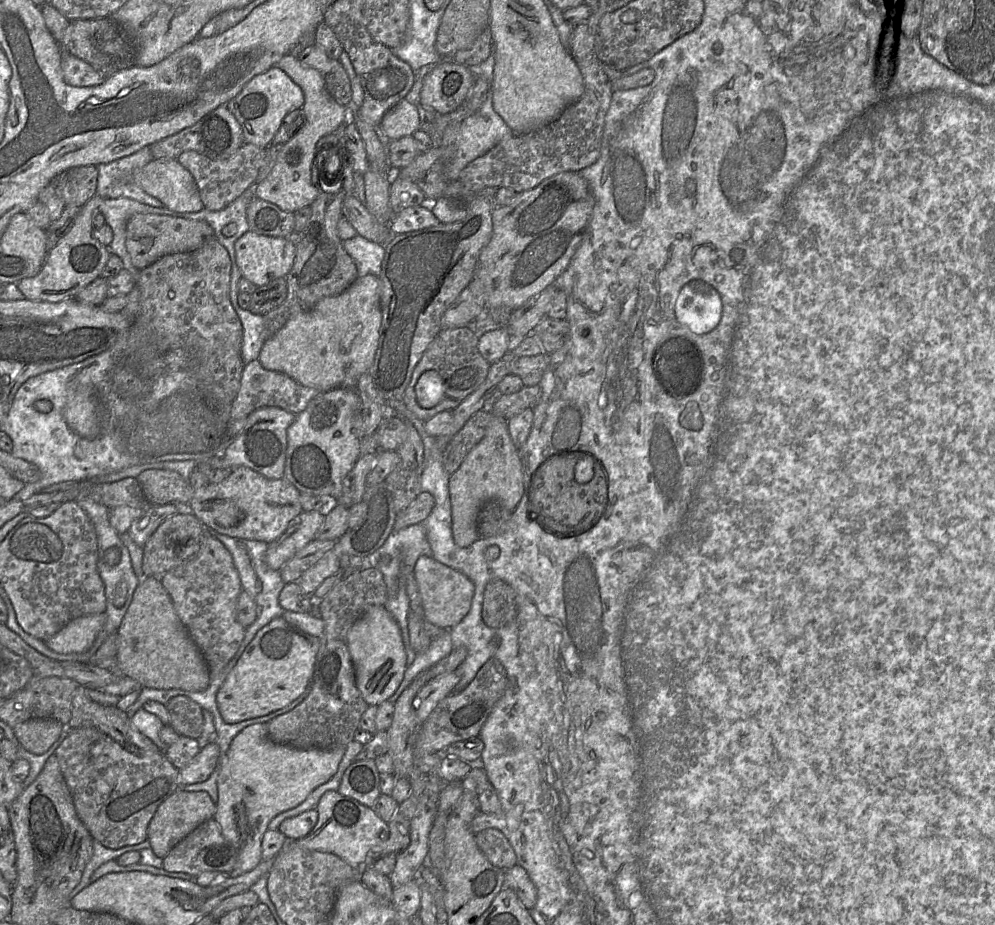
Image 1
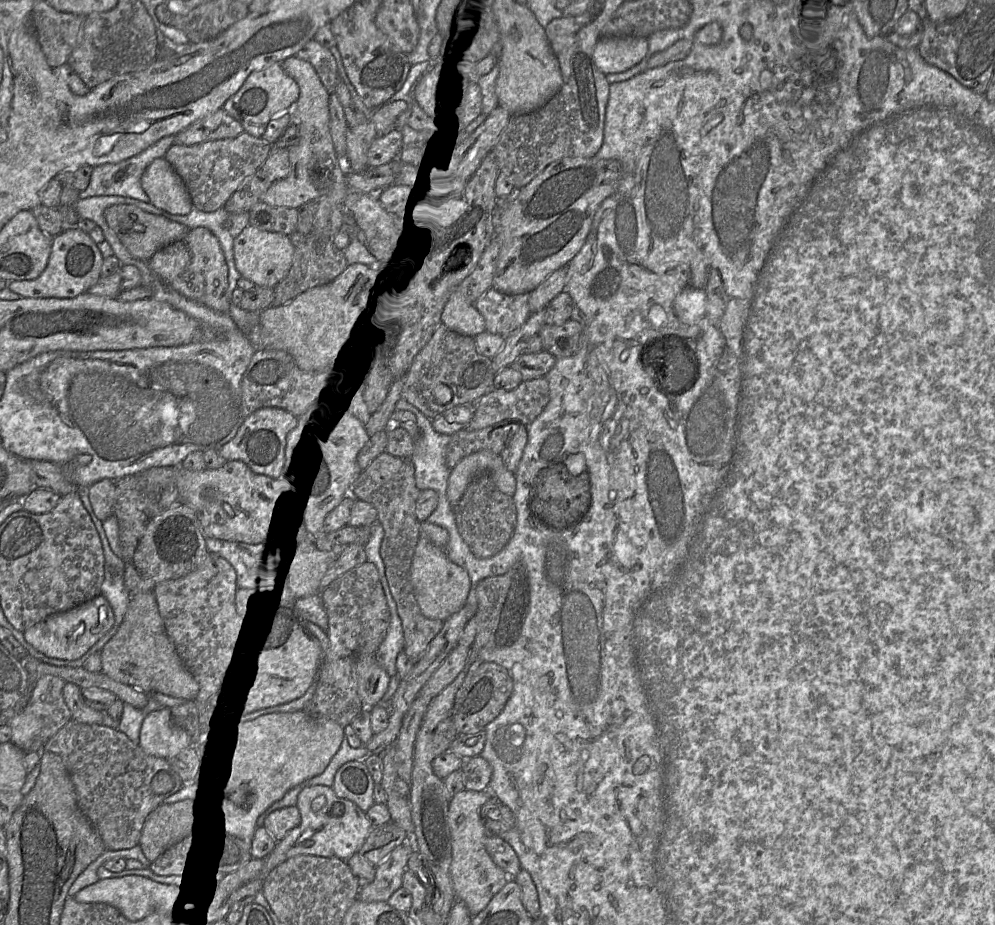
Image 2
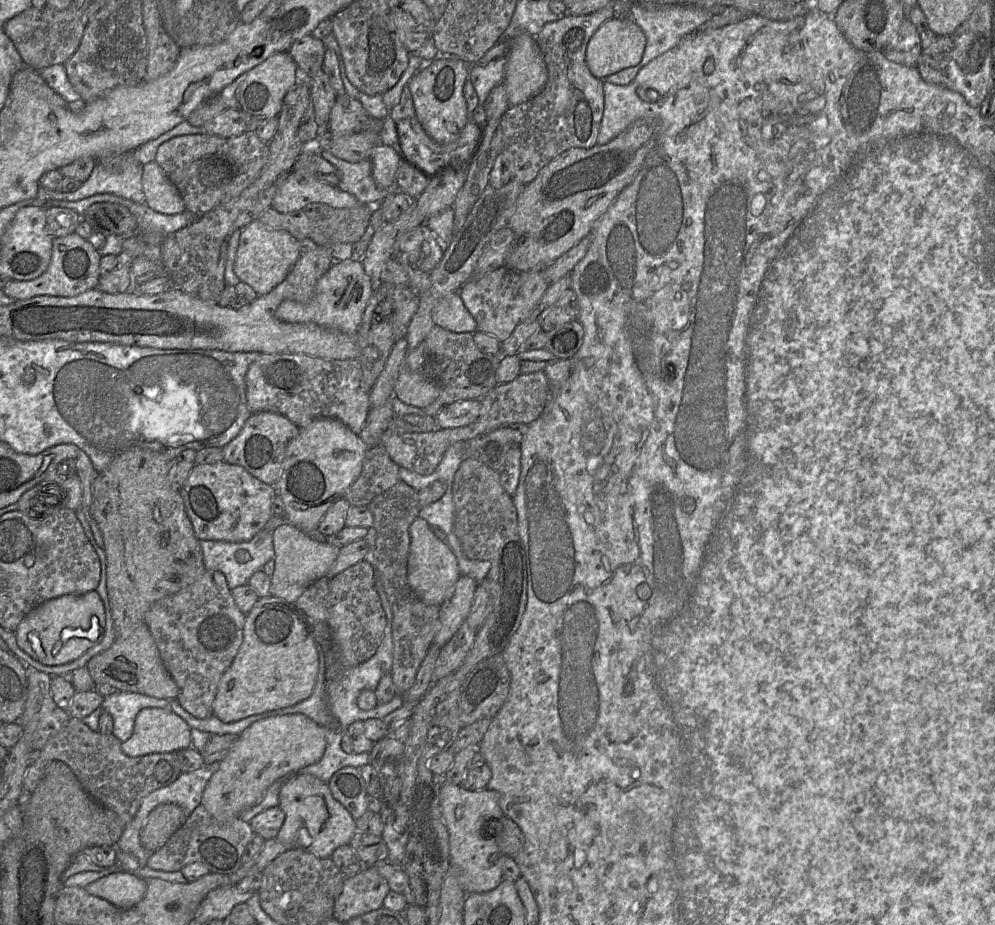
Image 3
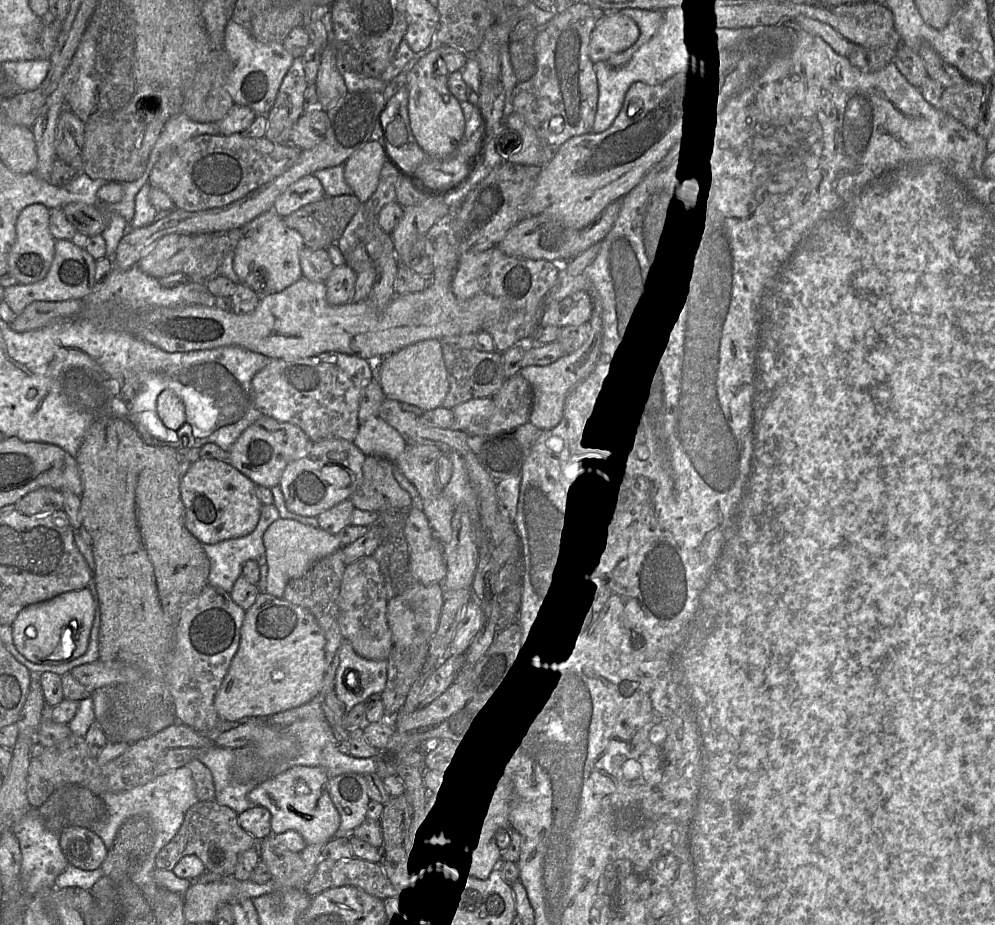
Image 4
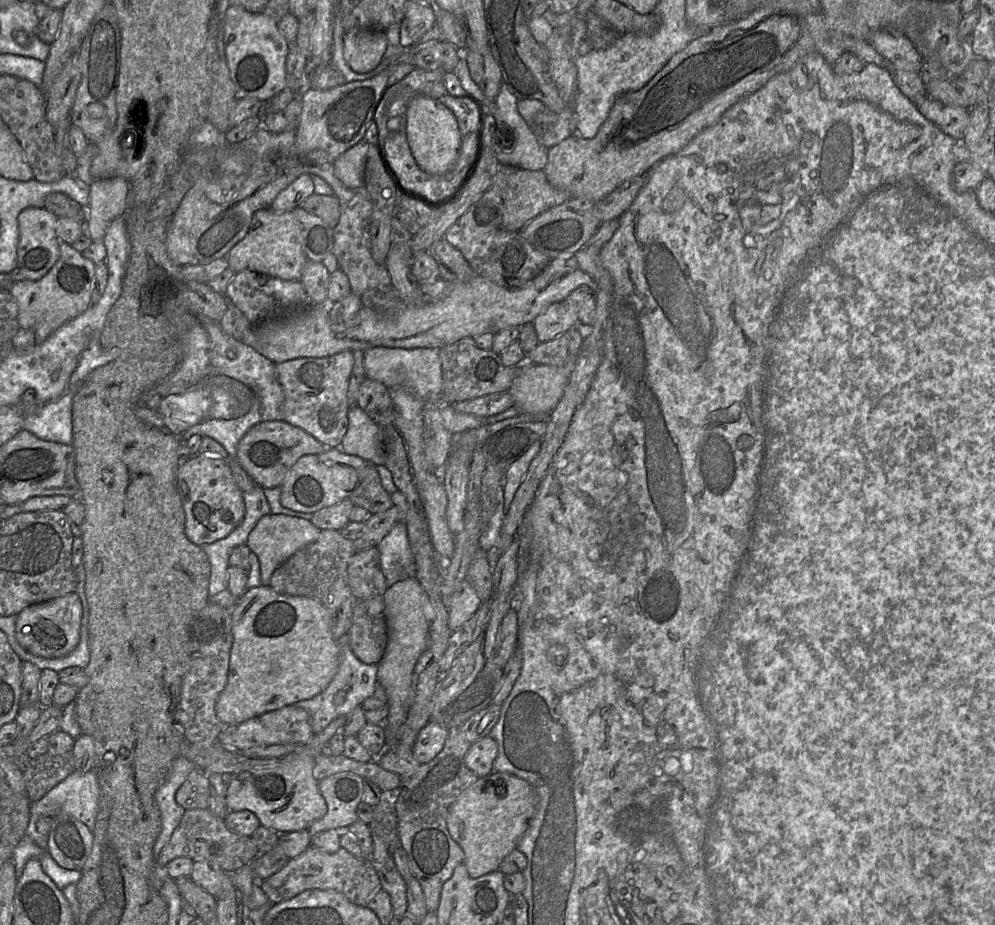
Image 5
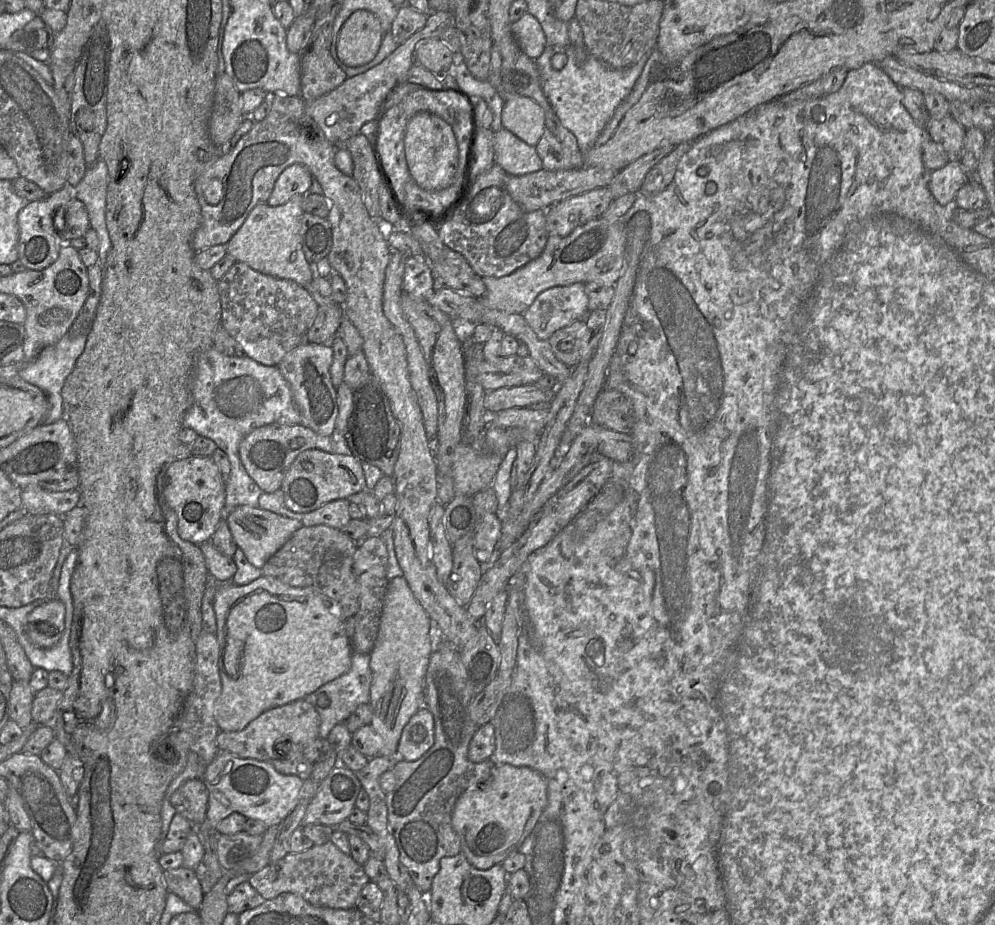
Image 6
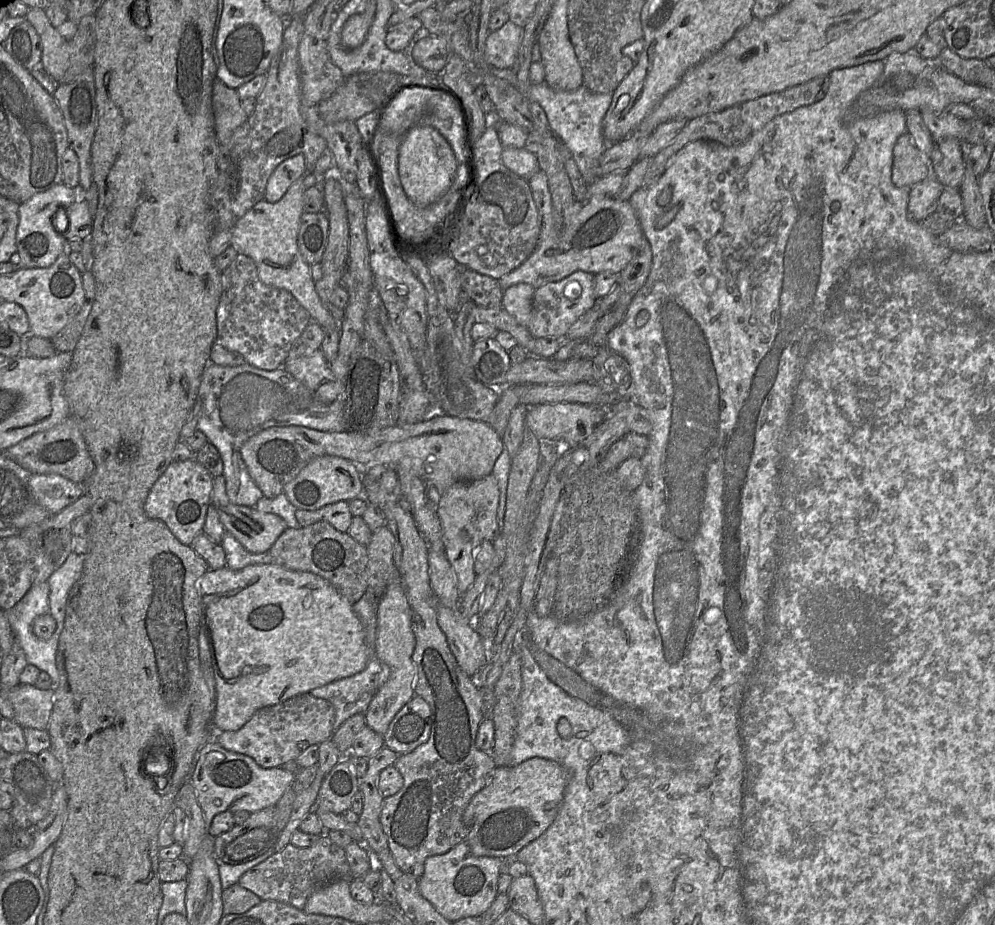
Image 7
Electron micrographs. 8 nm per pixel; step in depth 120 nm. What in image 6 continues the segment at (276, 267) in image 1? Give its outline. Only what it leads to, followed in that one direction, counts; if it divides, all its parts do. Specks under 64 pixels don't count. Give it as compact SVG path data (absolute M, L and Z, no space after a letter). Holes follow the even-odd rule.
M295 195L280 206L258 204L249 213L245 222L232 236L227 245L227 253L236 261L275 278L292 280L308 288L314 279L311 264L305 258L300 235L300 221L304 213L304 195Z

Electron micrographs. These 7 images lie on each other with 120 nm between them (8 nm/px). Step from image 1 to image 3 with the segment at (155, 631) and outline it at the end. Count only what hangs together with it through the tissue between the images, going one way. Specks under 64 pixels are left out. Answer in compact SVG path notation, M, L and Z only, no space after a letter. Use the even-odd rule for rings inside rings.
M146 624L140 625L128 636L118 636L108 649L91 658L86 667L96 685L110 685L115 690L159 699L175 699L179 694L179 688L164 667Z

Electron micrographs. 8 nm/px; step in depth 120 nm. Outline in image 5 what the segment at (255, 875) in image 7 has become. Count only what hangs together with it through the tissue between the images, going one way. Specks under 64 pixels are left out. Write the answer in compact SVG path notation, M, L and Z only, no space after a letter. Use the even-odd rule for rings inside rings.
M310 846L299 856L289 859L285 866L271 877L258 882L272 904L289 900L306 890L319 889L335 890L344 894L351 903L366 906L382 889L378 871L371 861L358 859L342 847L335 853L327 853Z

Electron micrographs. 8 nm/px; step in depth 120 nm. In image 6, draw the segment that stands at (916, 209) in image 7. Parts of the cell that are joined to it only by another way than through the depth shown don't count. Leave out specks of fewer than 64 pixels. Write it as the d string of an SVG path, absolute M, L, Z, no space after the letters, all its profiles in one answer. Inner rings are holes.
M960 161L949 162L945 167L931 172L929 190L935 200L946 205L953 201L960 188L970 181L970 176Z

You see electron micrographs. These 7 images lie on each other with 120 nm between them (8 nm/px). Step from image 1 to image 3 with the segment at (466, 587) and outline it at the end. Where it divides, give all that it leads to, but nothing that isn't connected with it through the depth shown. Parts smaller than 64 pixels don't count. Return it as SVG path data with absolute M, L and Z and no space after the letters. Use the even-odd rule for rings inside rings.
M417 517L412 522L409 534L408 583L416 596L425 604L440 607L461 576L456 558L449 545L434 534L433 528L423 518Z

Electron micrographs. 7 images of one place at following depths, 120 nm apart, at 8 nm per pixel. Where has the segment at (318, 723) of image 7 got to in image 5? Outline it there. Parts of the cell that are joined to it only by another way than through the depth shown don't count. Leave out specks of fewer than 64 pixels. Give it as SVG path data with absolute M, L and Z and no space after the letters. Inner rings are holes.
M289 705L236 725L225 726L218 736L218 741L226 747L246 750L260 746L308 743L314 735L309 713L295 705Z

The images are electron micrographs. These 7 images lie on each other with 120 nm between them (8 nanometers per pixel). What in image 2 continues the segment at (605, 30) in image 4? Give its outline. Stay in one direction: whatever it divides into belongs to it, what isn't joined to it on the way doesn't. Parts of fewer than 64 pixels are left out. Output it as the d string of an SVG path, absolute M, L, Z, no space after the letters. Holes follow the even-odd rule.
M600 37L593 50L595 66L605 75L624 72L637 65L647 54L644 37Z

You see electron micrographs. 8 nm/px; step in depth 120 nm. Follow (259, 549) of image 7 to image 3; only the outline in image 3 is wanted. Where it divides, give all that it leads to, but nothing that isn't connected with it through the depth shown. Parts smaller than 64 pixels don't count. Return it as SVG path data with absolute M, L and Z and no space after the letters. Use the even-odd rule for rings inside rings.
M289 522L275 529L273 546L275 551L274 571L271 575L270 593L288 603L295 603L312 583L326 576L341 548L326 540L318 541Z

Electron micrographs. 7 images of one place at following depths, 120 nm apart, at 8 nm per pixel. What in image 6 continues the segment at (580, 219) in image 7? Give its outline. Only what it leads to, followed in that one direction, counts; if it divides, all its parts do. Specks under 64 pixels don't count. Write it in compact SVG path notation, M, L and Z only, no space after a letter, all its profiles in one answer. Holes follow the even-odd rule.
M603 217L576 227L565 237L549 234L543 252L534 260L507 276L483 277L486 293L478 299L487 308L523 315L536 297L551 287L577 282L615 286L624 272L626 246L627 232L622 221L609 222Z

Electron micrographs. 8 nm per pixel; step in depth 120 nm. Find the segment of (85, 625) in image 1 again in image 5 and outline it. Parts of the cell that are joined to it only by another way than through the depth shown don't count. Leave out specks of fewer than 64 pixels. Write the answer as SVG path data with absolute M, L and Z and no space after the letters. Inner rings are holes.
M73 592L53 600L23 609L16 617L15 636L29 653L47 659L62 658L79 644L82 620L82 603Z

